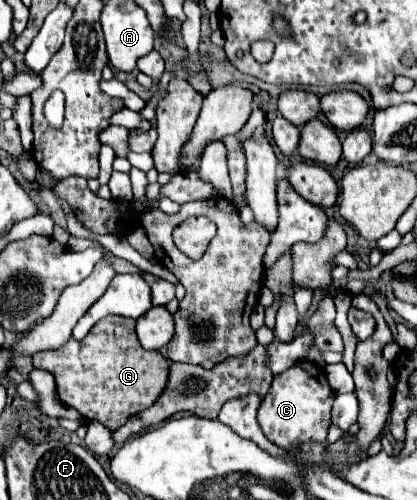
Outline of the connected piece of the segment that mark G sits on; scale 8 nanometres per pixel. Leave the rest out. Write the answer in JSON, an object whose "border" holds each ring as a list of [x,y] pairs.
{"border":[[[108,315],[102,321],[98,321],[82,341],[70,339],[66,345],[62,345],[62,349],[40,351],[32,357],[36,369],[44,369],[54,375],[58,397],[66,407],[76,409],[88,421],[100,421],[110,431],[122,427],[130,417],[138,415],[142,409],[152,407],[168,383],[168,361],[162,357],[160,351],[142,349],[134,325],[136,325],[134,319]]]}

